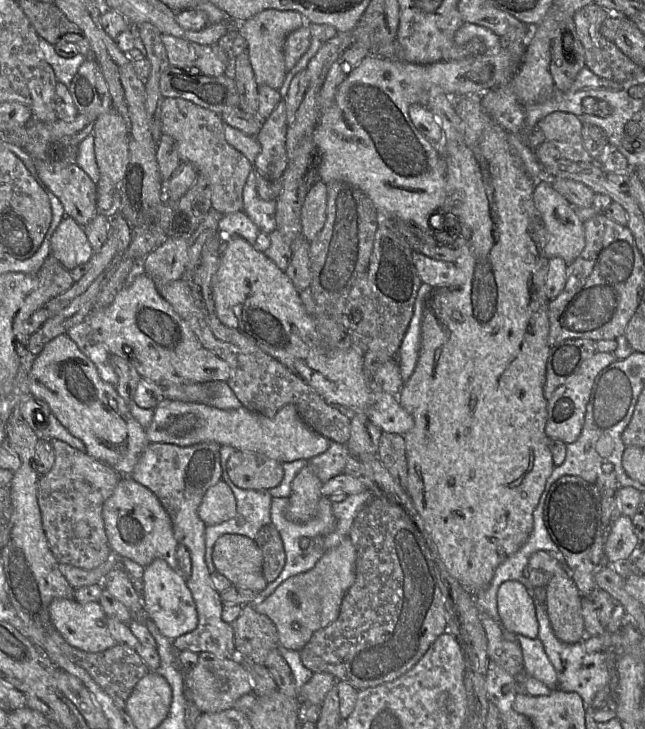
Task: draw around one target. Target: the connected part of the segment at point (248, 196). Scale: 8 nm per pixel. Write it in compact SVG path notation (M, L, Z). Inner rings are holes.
M256 169L249 173L243 189L243 211L265 234L276 229L277 199L266 201L259 197L256 190Z

